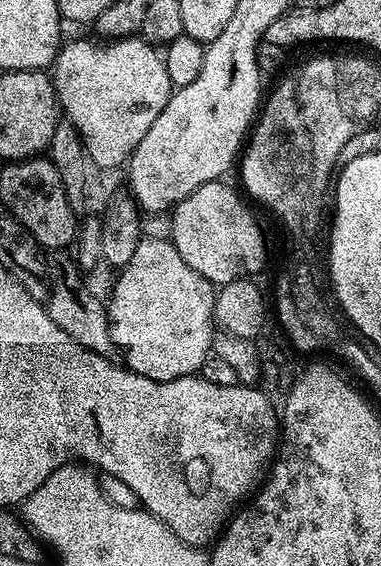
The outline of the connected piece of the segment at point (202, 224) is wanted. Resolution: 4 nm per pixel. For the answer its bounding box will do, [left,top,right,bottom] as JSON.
[168,180,266,287]

